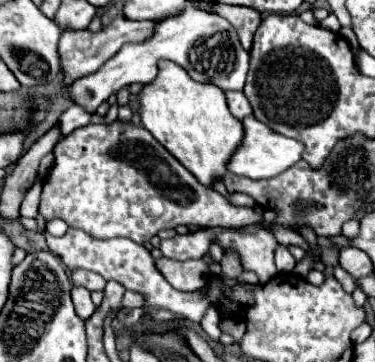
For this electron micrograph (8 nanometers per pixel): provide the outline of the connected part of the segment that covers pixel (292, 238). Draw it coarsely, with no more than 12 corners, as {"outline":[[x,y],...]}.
{"outline":[[273,226],[275,238],[279,244],[285,246],[297,244],[303,250],[309,252],[309,244],[299,236],[297,232]]}

